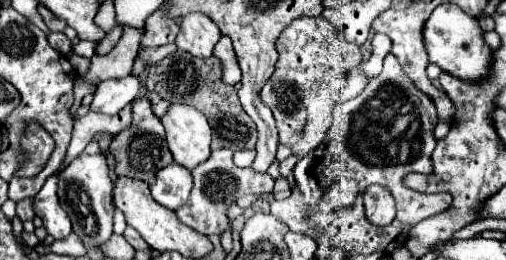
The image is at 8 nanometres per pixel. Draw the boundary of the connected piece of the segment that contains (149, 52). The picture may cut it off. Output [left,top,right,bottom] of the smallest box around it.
[137,45,175,63]

